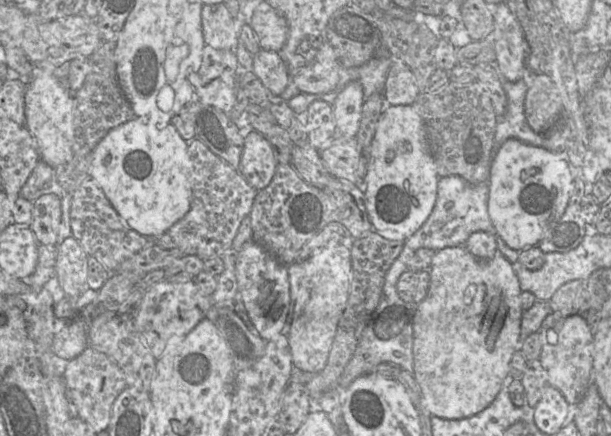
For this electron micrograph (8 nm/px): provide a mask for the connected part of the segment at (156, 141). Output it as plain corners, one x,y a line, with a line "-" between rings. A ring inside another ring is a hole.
133,117
131,120
114,127
99,141
95,147
90,161
89,176
93,178
99,187
102,189
104,195
109,200
111,206
115,209
117,214
123,221
134,231
138,232
146,238
157,238
165,233
173,224
185,216
190,209
191,192
192,192
192,176
193,163
188,152
188,142
185,141
172,122
166,126
152,126
148,123
147,117

